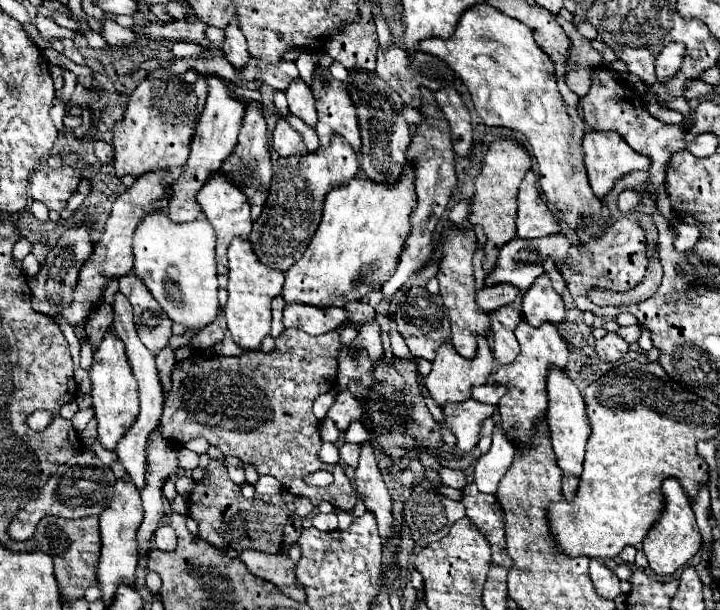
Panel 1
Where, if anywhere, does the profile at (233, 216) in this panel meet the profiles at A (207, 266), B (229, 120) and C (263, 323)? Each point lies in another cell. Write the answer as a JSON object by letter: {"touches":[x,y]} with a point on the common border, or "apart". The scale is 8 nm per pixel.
{"A":{"touches":[215,243]},"B":{"touches":[198,193]},"C":{"touches":[227,250]}}

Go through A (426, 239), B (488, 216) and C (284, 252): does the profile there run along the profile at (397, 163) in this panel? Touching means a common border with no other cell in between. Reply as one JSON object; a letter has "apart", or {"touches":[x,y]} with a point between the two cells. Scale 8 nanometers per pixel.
{"A":{"touches":[409,146]},"B":"apart","C":{"touches":[359,164]}}

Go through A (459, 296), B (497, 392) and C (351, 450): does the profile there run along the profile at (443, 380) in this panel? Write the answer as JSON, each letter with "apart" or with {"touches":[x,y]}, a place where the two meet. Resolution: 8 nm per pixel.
{"A":{"touches":[466,357]},"B":{"touches":[477,386]},"C":"apart"}

